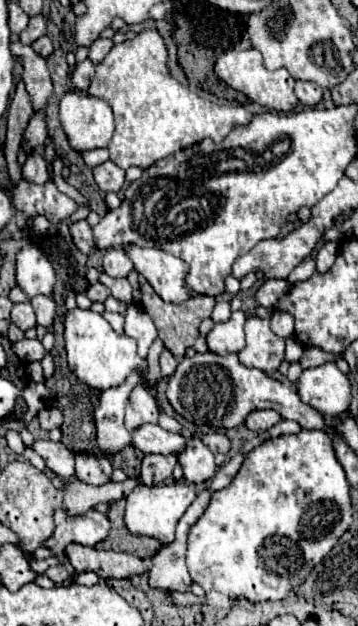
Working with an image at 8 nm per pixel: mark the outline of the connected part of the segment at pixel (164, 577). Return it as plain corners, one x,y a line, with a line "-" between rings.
206,486
198,498
190,504
190,508
184,512
184,516
178,522
176,528
176,538
172,544
162,546
158,554
152,558
152,568
150,568
150,586
152,588
162,588
166,592
178,590
178,592
188,592
192,578
186,568
186,538
190,526
202,516
202,512
208,508
212,498
212,490

